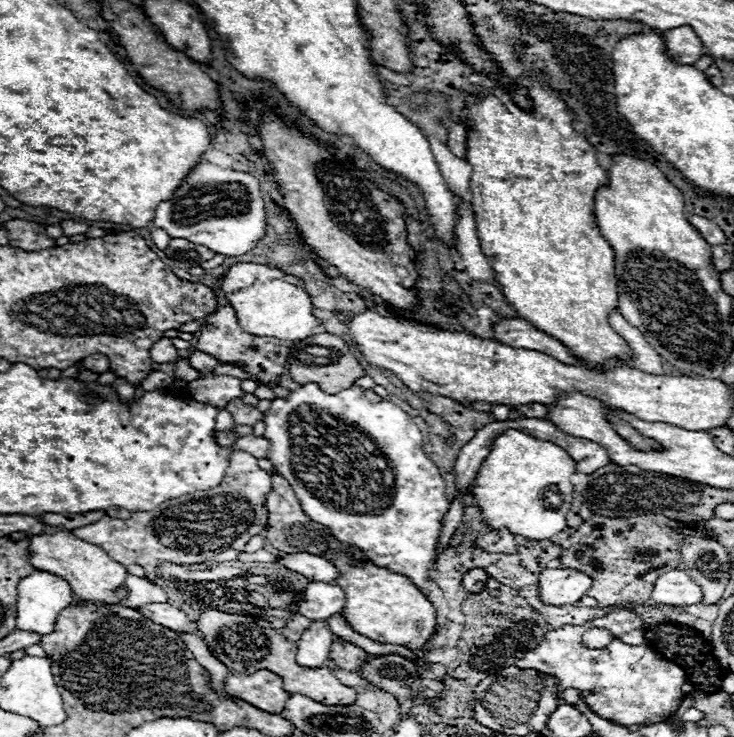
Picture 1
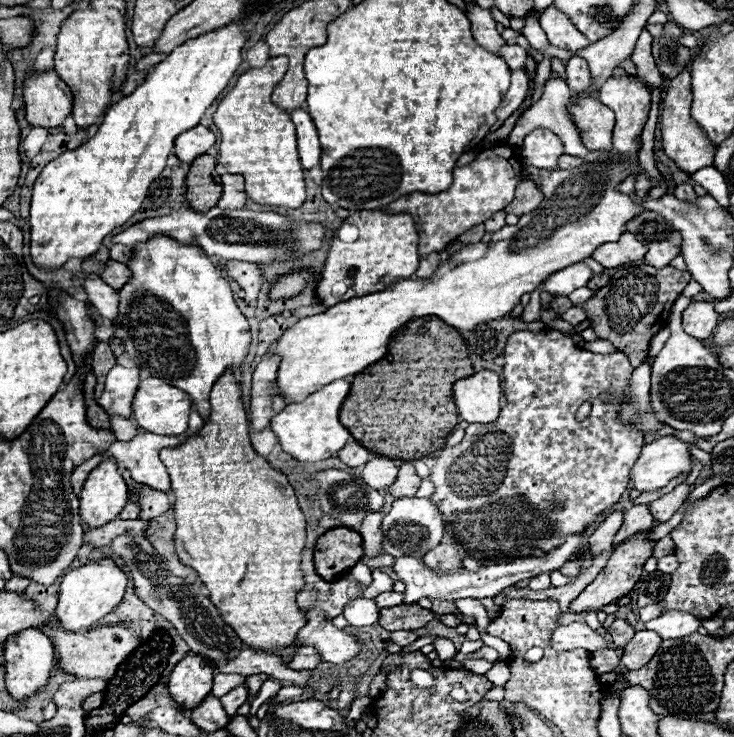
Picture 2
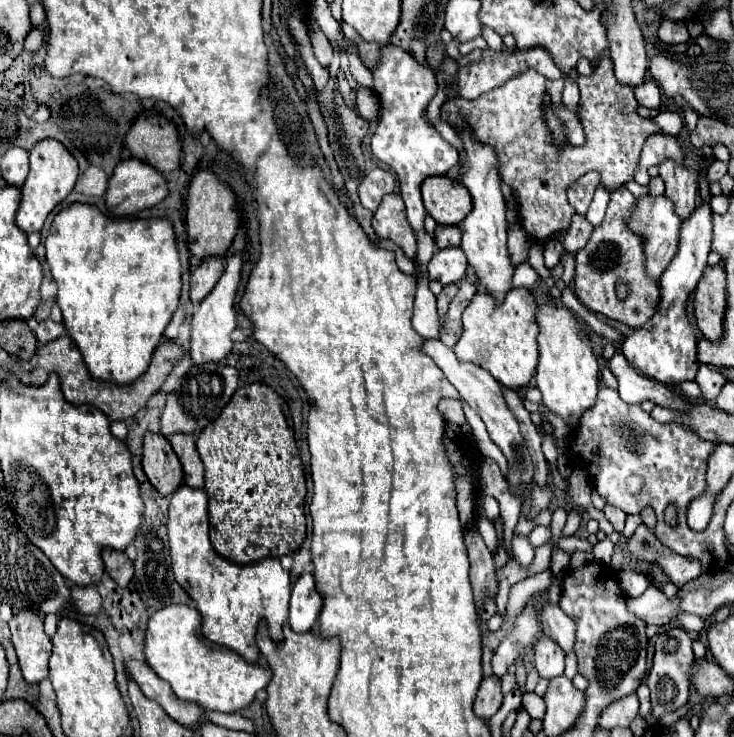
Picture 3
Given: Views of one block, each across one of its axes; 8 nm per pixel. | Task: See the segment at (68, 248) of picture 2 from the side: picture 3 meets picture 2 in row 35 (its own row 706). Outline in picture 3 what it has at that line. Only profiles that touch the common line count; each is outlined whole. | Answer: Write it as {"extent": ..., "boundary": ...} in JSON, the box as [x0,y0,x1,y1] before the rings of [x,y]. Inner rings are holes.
{"extent":[144,604,272,712],"boundary":[[[182,604],[164,606],[150,618],[144,652],[150,668],[172,686],[178,698],[198,702],[206,710],[238,712],[246,708],[256,698],[256,692],[266,688],[272,678],[268,666],[258,662],[250,664],[230,648],[208,644],[202,638],[200,612]]]}

